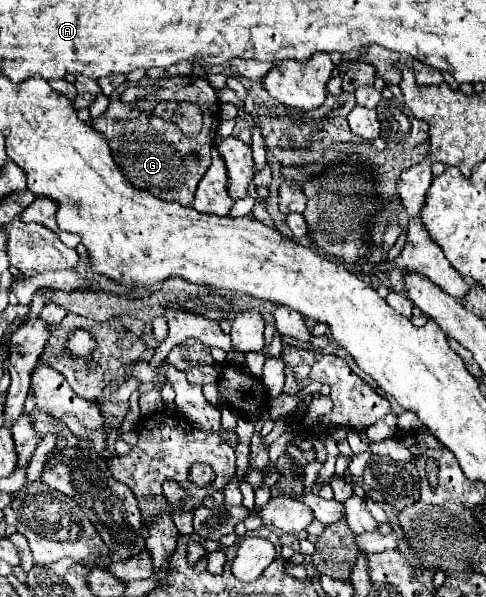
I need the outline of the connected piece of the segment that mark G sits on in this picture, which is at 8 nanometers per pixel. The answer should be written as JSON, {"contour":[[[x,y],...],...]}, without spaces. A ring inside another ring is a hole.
{"contour":[[[185,75],[185,77],[163,77],[163,79],[143,79],[141,85],[157,85],[163,87],[161,93],[155,95],[155,101],[163,99],[173,99],[173,101],[193,101],[195,105],[201,107],[203,111],[203,129],[201,135],[195,139],[189,139],[183,135],[183,131],[165,119],[157,119],[151,113],[151,107],[141,109],[139,103],[135,105],[123,105],[119,101],[119,95],[127,85],[117,87],[111,97],[109,97],[109,107],[105,109],[103,115],[97,119],[91,119],[91,127],[97,131],[103,131],[105,139],[109,141],[109,147],[113,151],[113,157],[117,165],[121,167],[123,175],[139,189],[151,191],[151,195],[167,199],[167,201],[177,201],[181,205],[191,205],[193,195],[197,189],[197,183],[205,175],[205,171],[211,167],[211,147],[213,147],[213,137],[219,127],[219,99],[215,95],[215,89],[209,87],[209,83],[201,77],[195,75]],[[191,151],[195,151],[201,159],[193,161],[187,157]]]}

